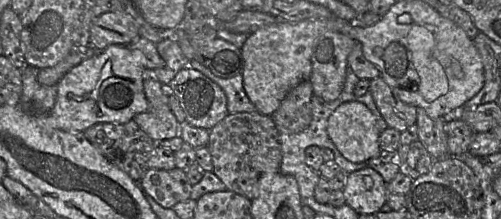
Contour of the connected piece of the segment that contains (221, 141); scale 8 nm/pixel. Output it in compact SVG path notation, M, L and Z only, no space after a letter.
M257 112L228 114L222 121L209 130L207 148L212 157L212 172L225 184L227 190L252 200L258 191L258 180L263 173L280 172L282 161L279 131L271 116Z

